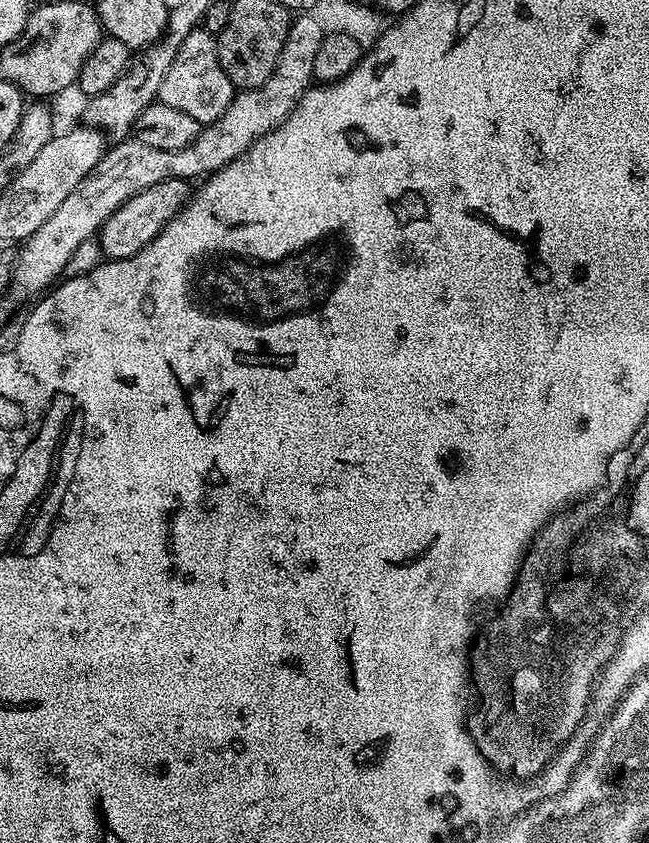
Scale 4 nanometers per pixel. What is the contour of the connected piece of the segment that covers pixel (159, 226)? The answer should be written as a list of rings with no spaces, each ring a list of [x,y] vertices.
[[[170,178],[142,190],[110,216],[98,233],[102,252],[108,260],[125,260],[142,250],[184,209],[190,199],[189,181]]]

